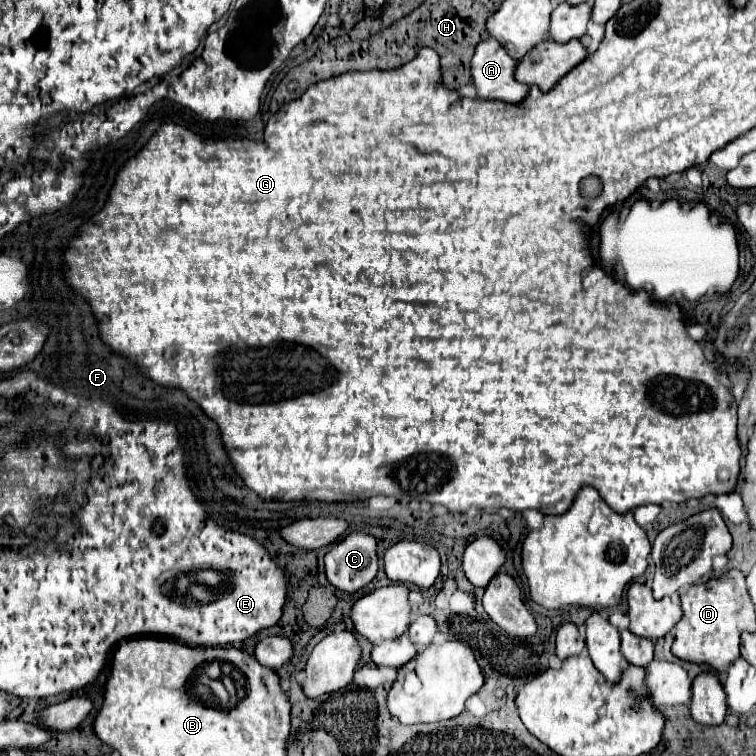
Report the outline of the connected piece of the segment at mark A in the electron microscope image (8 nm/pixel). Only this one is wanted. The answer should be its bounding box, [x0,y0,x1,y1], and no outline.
[471,38,529,104]

